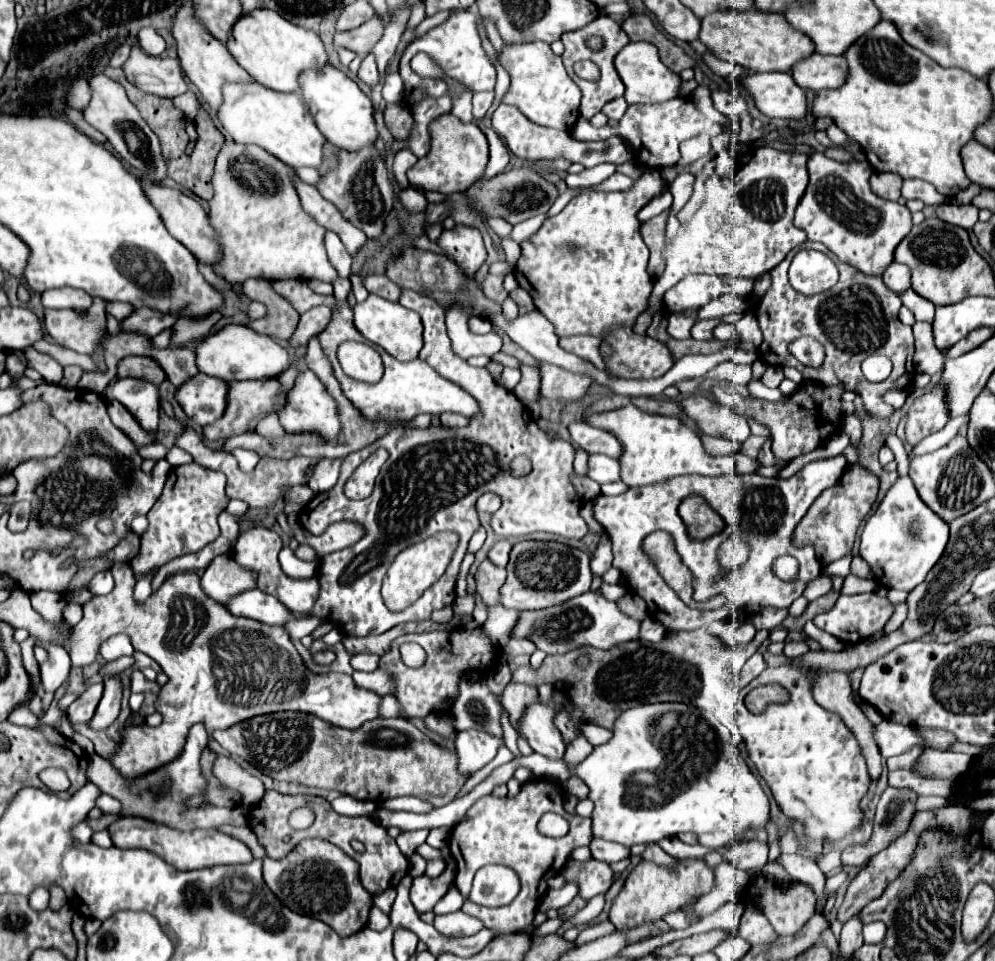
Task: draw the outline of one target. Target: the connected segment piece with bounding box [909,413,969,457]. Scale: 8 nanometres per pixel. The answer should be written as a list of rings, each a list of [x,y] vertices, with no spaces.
[[[969,413],[964,416],[958,416],[951,419],[939,432],[923,439],[917,446],[915,446],[909,453],[911,456],[919,456],[928,452],[933,452],[941,447],[946,446],[957,434],[960,426],[968,423]]]

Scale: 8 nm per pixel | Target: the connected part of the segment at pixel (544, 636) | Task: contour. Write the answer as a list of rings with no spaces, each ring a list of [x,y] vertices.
[[[593,590],[583,592],[563,604],[543,608],[543,610],[523,610],[519,620],[511,630],[511,638],[527,638],[545,654],[565,654],[575,648],[593,646],[599,650],[609,650],[621,642],[639,638],[639,622],[623,614],[615,602],[605,600]]]

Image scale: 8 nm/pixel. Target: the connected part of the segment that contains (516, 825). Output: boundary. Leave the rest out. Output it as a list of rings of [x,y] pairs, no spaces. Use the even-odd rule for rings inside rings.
[[[527,780],[521,784],[521,790],[517,796],[497,798],[493,794],[487,794],[487,796],[479,798],[467,810],[467,814],[451,830],[451,836],[449,836],[449,850],[457,864],[455,886],[465,898],[463,908],[461,908],[465,914],[479,918],[487,928],[501,930],[503,934],[519,932],[533,922],[533,916],[535,916],[537,904],[539,904],[539,896],[547,890],[549,874],[557,874],[563,868],[563,864],[567,862],[573,848],[589,846],[589,842],[591,842],[591,820],[567,814],[563,808],[563,802],[565,802],[565,790],[557,782]],[[543,812],[555,812],[555,814],[563,816],[569,822],[569,832],[561,838],[549,838],[549,836],[539,834],[537,818]],[[487,864],[503,864],[517,872],[521,890],[511,904],[499,906],[499,908],[485,908],[485,906],[473,904],[469,900],[473,876],[481,866],[487,866]]]

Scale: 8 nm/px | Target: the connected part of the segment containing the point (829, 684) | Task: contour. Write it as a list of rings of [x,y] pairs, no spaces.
[[[805,670],[805,674],[807,674],[807,676],[813,680],[813,684],[815,684],[815,688],[813,688],[815,702],[817,702],[819,706],[823,706],[825,710],[835,712],[835,714],[847,724],[847,728],[851,728],[851,732],[853,732],[853,736],[859,740],[859,748],[863,750],[863,756],[865,756],[865,760],[867,760],[869,776],[871,776],[871,780],[877,780],[879,774],[881,774],[881,754],[879,754],[879,748],[875,746],[875,740],[873,740],[873,724],[865,718],[865,714],[861,712],[861,708],[855,704],[849,676],[843,674],[843,672],[811,672],[811,670]]]

